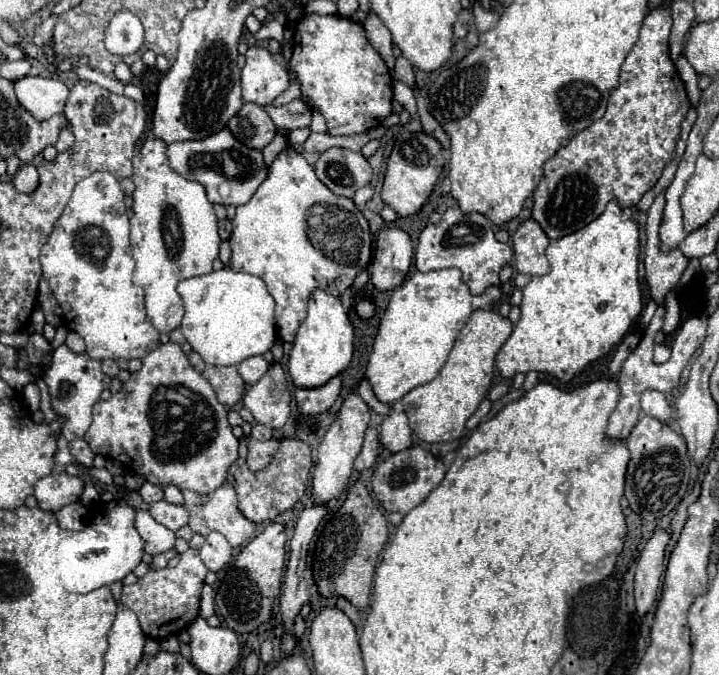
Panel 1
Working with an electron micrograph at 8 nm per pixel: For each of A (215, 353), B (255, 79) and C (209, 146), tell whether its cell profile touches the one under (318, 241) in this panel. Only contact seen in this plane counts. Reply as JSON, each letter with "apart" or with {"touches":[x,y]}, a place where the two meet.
{"A":{"touches":[266,289]},"B":"apart","C":{"touches":[256,188]}}

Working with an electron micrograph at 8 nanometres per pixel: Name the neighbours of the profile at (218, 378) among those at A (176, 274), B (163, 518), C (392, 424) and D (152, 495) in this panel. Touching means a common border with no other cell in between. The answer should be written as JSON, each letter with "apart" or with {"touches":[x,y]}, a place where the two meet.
{"A":"apart","B":"apart","C":"apart","D":"apart"}

